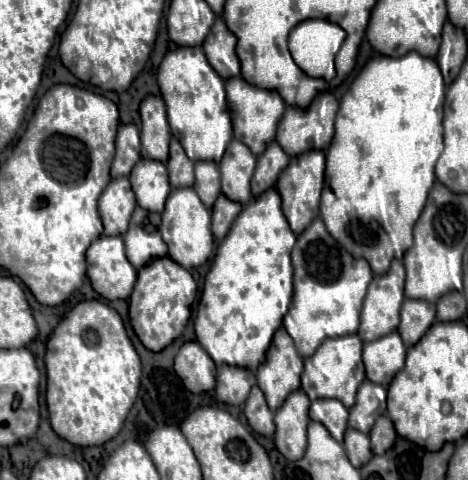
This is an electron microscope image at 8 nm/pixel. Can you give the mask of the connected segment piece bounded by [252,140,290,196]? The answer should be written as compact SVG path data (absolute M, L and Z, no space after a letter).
M272 140L264 150L264 154L258 156L256 172L252 176L252 194L260 196L264 190L272 188L278 180L278 174L288 166L288 162L290 162L288 154L284 154L284 150L276 140Z

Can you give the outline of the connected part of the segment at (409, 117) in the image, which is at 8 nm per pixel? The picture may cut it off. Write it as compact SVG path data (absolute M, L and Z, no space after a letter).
M408 52L400 58L390 58L390 56L382 56L376 54L374 58L370 58L360 74L354 78L352 86L348 88L348 92L342 96L340 100L340 110L336 114L336 132L332 138L332 144L328 146L328 154L326 154L326 172L324 172L324 188L322 188L322 200L320 200L320 218L324 220L328 232L354 256L354 258L364 258L370 266L374 274L384 274L390 268L390 262L394 258L402 258L402 254L410 248L412 244L412 228L426 204L428 192L436 180L434 176L434 164L442 152L442 108L444 108L444 96L446 96L446 84L442 80L440 68L436 64L434 58L424 58L416 52Z

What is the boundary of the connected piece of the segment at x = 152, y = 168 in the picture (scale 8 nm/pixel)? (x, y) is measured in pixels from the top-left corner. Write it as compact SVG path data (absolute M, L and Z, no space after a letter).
M140 158L140 162L132 168L130 182L136 194L136 202L144 210L152 210L152 212L164 210L164 202L170 194L168 170L164 162Z

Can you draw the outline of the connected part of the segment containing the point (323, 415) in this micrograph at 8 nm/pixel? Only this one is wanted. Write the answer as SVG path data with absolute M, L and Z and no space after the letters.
M328 398L314 400L310 404L310 418L324 424L330 436L342 442L348 424L348 408L340 400L328 400Z

